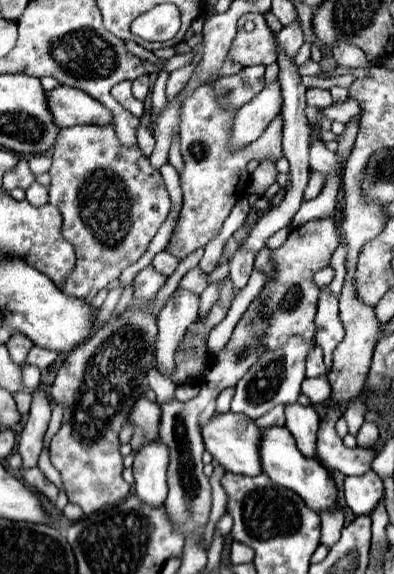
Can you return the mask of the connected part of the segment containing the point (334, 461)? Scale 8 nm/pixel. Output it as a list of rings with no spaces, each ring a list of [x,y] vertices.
[[[329,406],[325,418],[319,424],[317,434],[317,450],[315,458],[329,466],[331,470],[341,472],[343,476],[359,476],[365,474],[371,468],[371,462],[375,458],[375,450],[363,450],[363,448],[347,448],[343,446],[341,438],[335,434],[335,422],[341,417],[339,406]]]

